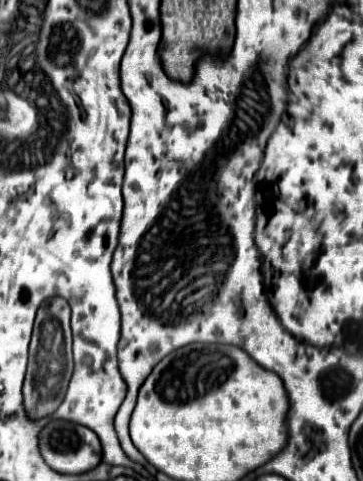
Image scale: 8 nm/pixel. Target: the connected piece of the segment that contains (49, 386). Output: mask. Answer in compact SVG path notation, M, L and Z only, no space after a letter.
M63 297L47 299L35 319L33 337L29 345L29 369L25 377L25 409L29 417L51 415L63 401L67 385L73 375L73 351L71 351L71 307Z

